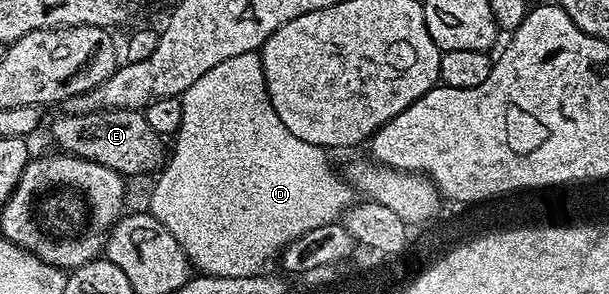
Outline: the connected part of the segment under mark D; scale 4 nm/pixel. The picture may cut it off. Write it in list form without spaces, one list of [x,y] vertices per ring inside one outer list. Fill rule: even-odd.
[[[257,53],[241,54],[232,56],[224,60],[224,64],[216,64],[216,68],[208,68],[192,88],[188,88],[180,95],[182,100],[182,123],[176,135],[178,147],[171,149],[168,154],[168,161],[163,165],[160,173],[153,179],[154,187],[150,190],[149,213],[154,215],[168,232],[176,238],[180,248],[190,259],[191,267],[195,271],[211,278],[247,278],[256,276],[254,270],[258,270],[266,258],[278,246],[282,245],[287,238],[293,238],[294,235],[303,235],[304,232],[312,232],[312,228],[320,228],[329,222],[336,222],[341,219],[342,215],[354,205],[356,201],[356,191],[349,182],[338,178],[330,171],[330,166],[326,163],[327,151],[321,146],[308,144],[308,140],[300,140],[280,124],[280,116],[276,116],[276,108],[272,108],[272,100],[268,96],[268,88],[264,80],[264,68],[262,59]]]

